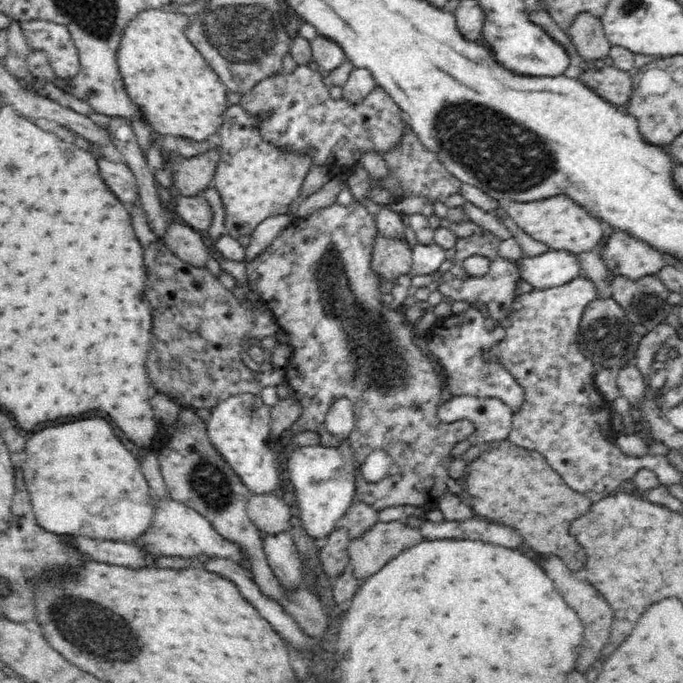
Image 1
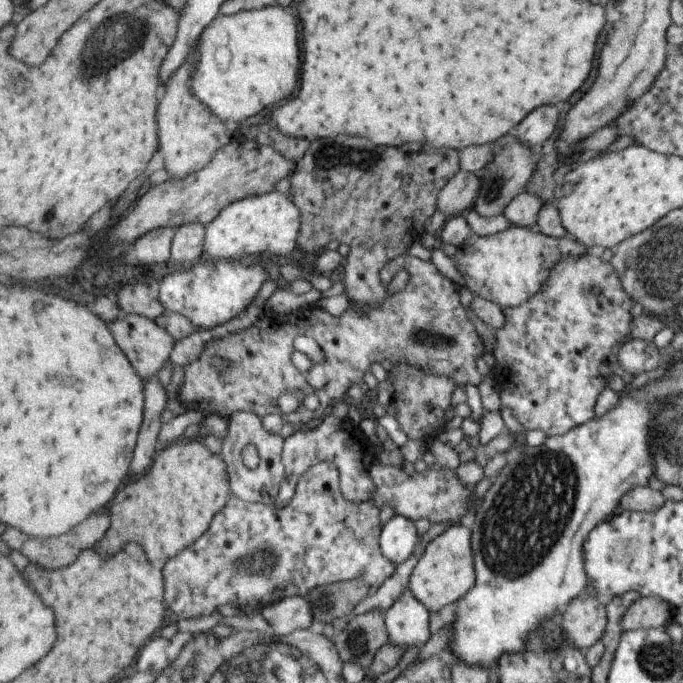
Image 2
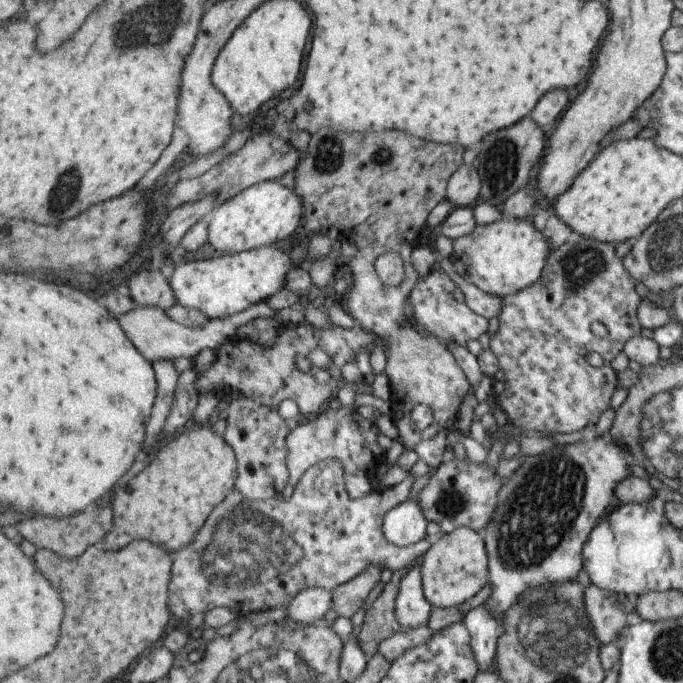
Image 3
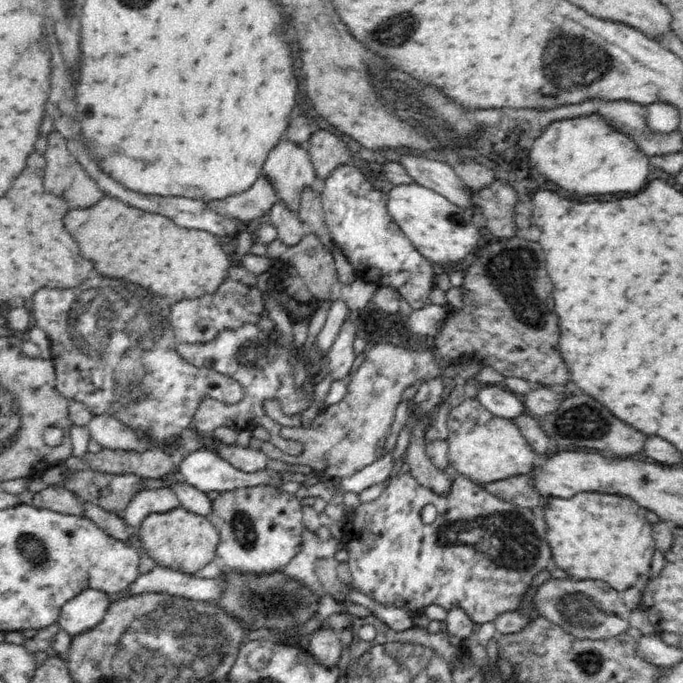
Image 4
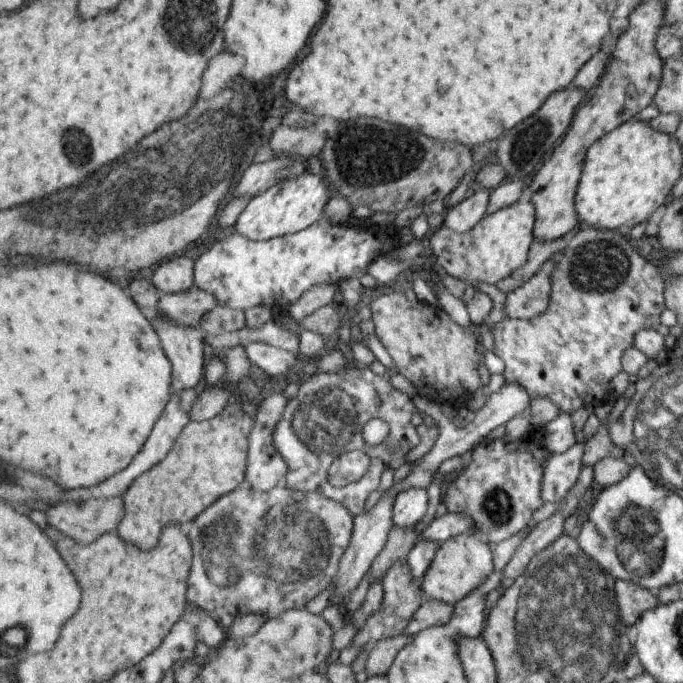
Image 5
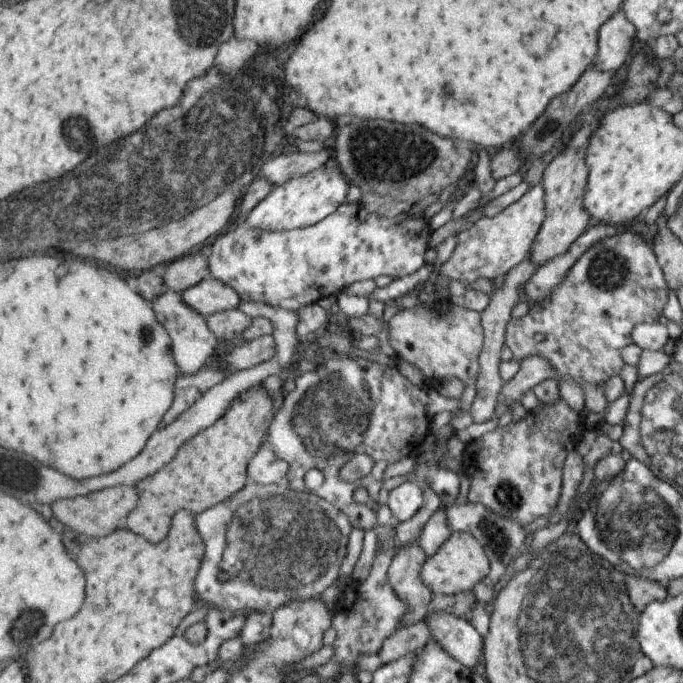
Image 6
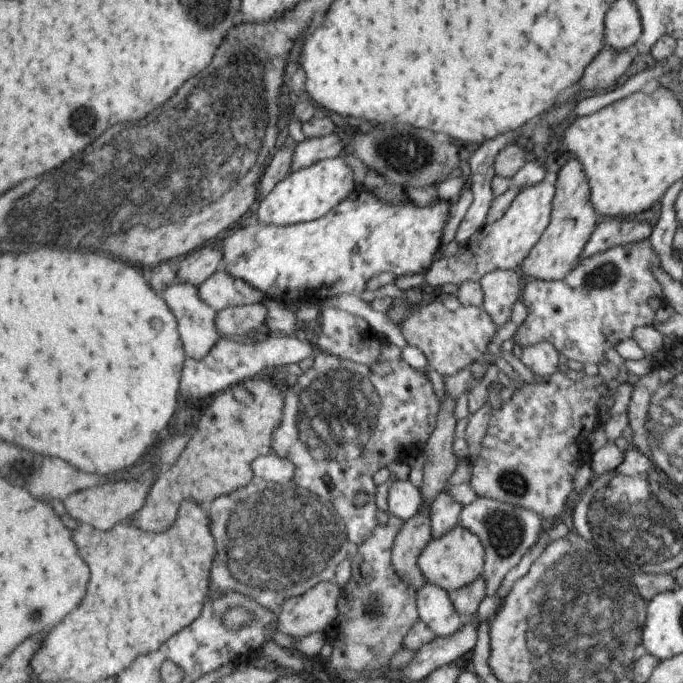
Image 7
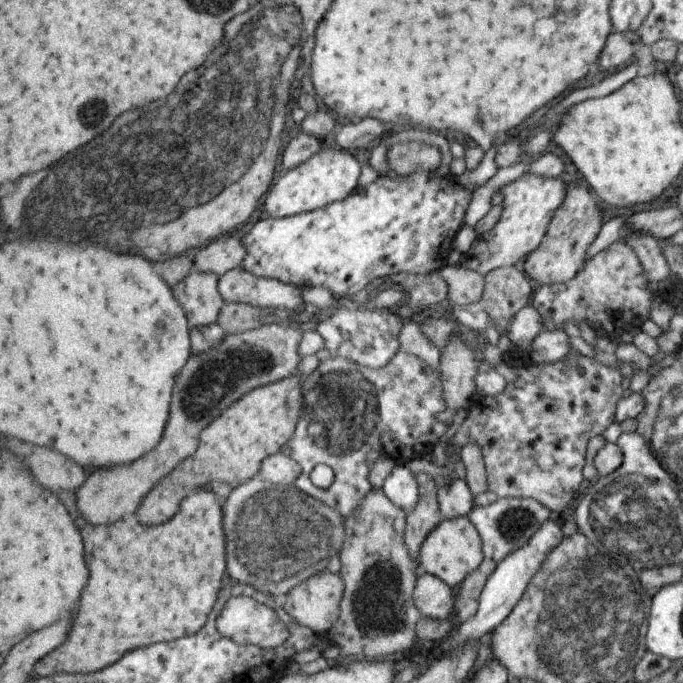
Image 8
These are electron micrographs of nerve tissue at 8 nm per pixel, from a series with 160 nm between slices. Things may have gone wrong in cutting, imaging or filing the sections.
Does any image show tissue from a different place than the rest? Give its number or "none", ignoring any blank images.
none

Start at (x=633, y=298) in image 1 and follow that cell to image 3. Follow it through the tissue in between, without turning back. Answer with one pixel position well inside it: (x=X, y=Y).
(x=382, y=619)

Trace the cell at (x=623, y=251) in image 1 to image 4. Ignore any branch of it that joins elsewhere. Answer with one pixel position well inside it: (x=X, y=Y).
(x=147, y=503)

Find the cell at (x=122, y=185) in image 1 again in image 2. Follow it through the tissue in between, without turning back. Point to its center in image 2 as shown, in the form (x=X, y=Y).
(x=537, y=128)

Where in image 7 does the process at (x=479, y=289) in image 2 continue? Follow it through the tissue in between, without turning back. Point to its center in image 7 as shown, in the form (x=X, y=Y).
(x=505, y=245)

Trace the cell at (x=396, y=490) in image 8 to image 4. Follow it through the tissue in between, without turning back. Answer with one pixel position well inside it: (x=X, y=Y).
(x=206, y=473)

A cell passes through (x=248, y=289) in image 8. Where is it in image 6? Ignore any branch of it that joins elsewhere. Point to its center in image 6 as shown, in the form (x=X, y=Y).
(x=210, y=297)

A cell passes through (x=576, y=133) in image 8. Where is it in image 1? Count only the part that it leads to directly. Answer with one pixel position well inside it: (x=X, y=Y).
(x=176, y=91)

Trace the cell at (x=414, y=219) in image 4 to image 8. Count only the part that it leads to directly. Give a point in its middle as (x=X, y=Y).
(x=332, y=175)

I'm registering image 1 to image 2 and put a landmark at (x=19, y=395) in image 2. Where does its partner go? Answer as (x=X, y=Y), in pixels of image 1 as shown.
(x=431, y=656)

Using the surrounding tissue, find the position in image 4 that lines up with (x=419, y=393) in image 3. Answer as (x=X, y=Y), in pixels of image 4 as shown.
(x=325, y=433)

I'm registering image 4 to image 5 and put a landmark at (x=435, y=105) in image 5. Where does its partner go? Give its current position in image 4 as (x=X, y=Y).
(x=596, y=334)

